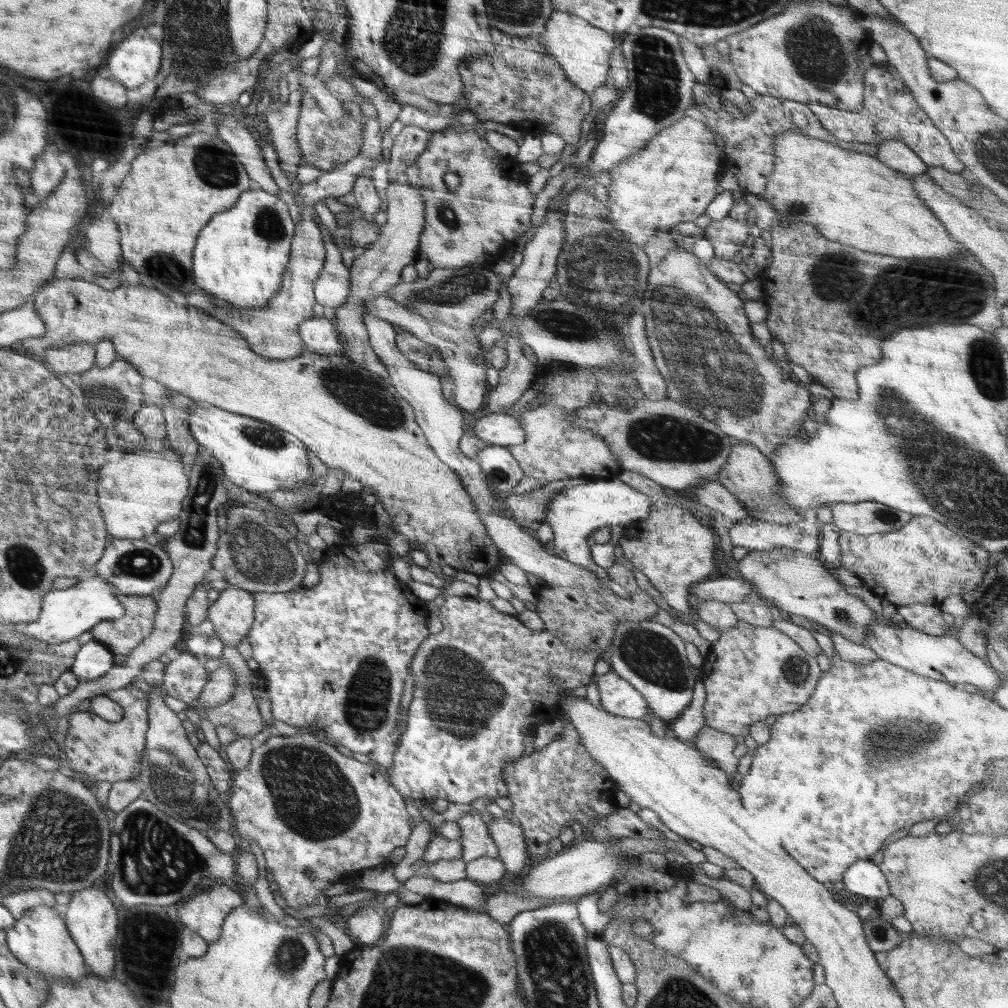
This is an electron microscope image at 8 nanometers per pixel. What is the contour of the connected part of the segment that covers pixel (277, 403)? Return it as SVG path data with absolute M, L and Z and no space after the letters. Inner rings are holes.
M53 277L34 292L31 300L36 314L44 322L45 331L42 336L22 339L16 346L19 352L34 356L47 348L62 348L63 346L76 344L77 342L89 342L96 345L102 339L109 338L114 345L117 356L122 356L124 360L130 361L136 368L140 368L140 373L142 373L144 378L155 380L158 384L167 387L168 391L176 390L176 392L180 392L180 394L188 396L188 398L201 404L214 405L228 412L249 416L250 418L273 424L274 427L281 428L293 434L302 444L307 446L309 452L313 452L322 463L325 463L327 468L342 470L345 473L345 478L358 480L362 484L362 488L370 488L372 494L380 500L382 508L384 508L383 511L388 512L390 515L392 520L390 525L391 530L404 535L404 538L409 542L418 543L420 550L423 550L427 554L430 561L436 567L451 566L457 571L462 570L478 576L489 576L489 574L498 570L501 564L508 562L503 552L492 543L492 539L488 535L488 529L484 527L484 521L480 521L480 517L476 514L476 505L472 503L472 497L468 497L468 490L464 489L460 477L444 462L440 461L438 456L432 451L423 430L419 424L416 424L413 408L401 398L400 394L389 383L388 378L384 379L380 375L371 374L366 368L356 365L343 355L333 357L305 351L291 359L266 359L263 356L257 355L249 347L249 342L232 327L220 322L217 318L212 318L200 308L174 303L170 297L158 289L143 285L141 282L135 285L125 283L118 288L106 290L92 283L89 277L80 278L80 280L57 279Z

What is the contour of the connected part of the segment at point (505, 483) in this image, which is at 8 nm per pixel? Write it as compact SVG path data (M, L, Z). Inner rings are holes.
M488 444L475 459L487 485L502 496L512 492L523 478L519 463L508 447Z

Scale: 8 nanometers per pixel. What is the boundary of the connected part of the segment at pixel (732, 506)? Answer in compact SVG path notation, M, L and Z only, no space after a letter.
M706 481L695 487L698 502L708 510L722 514L728 521L740 522L748 516L741 503L717 481Z

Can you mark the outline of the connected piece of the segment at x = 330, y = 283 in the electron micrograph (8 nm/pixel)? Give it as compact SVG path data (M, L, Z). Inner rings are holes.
M314 213L312 219L320 228L326 251L324 268L320 271L313 286L315 299L322 306L330 306L330 308L337 309L347 303L348 300L348 295L351 291L350 270L344 266L341 256L342 250L334 242L333 237L327 227L321 222L317 213Z

